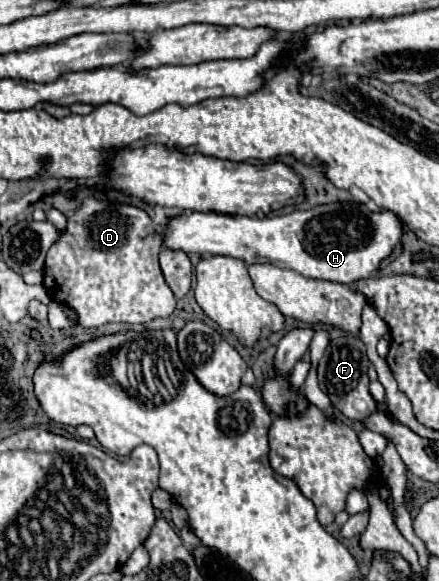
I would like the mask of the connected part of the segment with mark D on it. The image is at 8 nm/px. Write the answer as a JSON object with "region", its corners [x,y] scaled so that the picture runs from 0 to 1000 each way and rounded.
{"region":[[[198,339],[185,360],[157,373],[153,394],[107,435],[98,484],[103,497],[134,522],[166,528],[175,539],[175,552],[189,563],[226,563],[248,552],[335,556],[353,546],[385,546],[403,520],[362,463],[367,404],[367,387],[353,387],[326,360],[253,349],[244,343]]]}

